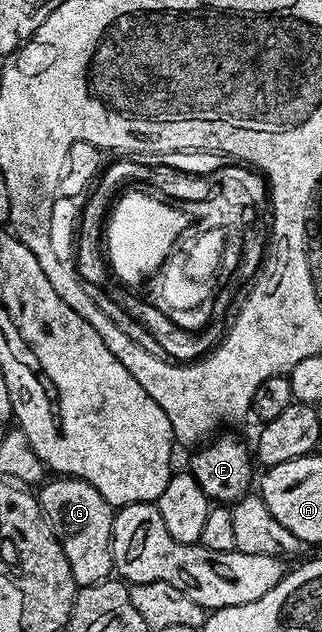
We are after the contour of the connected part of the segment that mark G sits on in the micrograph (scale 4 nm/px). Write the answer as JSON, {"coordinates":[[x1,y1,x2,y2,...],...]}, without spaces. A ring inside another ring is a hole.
{"coordinates":[[60,476,41,483,38,488,40,509,52,525,54,534,70,562,70,574,74,574,77,586,85,588,109,579,113,575,112,566,112,505,85,480,75,480,73,476]]}

